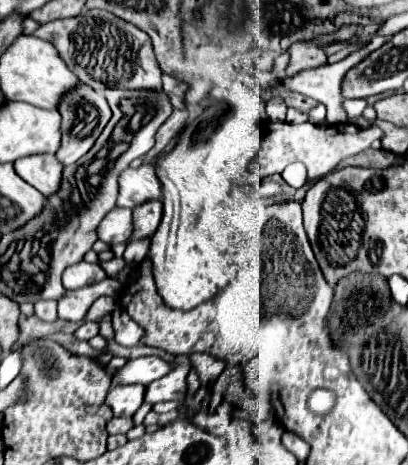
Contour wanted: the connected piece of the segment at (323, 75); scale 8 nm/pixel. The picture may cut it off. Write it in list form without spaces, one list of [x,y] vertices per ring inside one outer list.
[[[375,37],[364,48],[351,53],[345,59],[334,64],[314,68],[314,70],[304,70],[298,76],[286,78],[284,84],[294,92],[300,92],[300,94],[310,96],[316,102],[324,104],[328,124],[345,123],[347,116],[346,110],[344,110],[344,96],[342,96],[342,80],[351,68],[374,50],[380,48],[385,42],[384,37]]]

